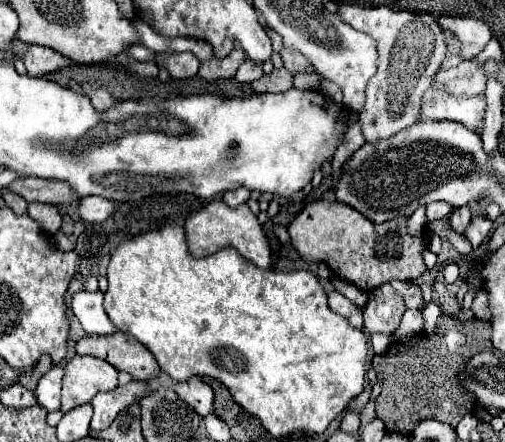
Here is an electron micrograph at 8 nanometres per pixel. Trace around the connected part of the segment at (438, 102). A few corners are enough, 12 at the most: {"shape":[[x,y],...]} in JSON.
{"shape":[[437,80],[423,94],[421,122],[459,122],[483,134],[485,96],[457,98]]}

